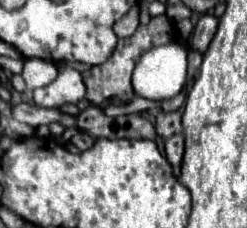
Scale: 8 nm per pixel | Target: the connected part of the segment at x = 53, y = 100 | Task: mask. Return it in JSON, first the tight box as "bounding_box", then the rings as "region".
{"bounding_box":[34,68,86,108],"region":[[[62,68],[52,84],[34,90],[34,102],[42,108],[60,108],[68,102],[76,104],[84,96],[86,96],[86,86],[82,74],[74,68]]]}

